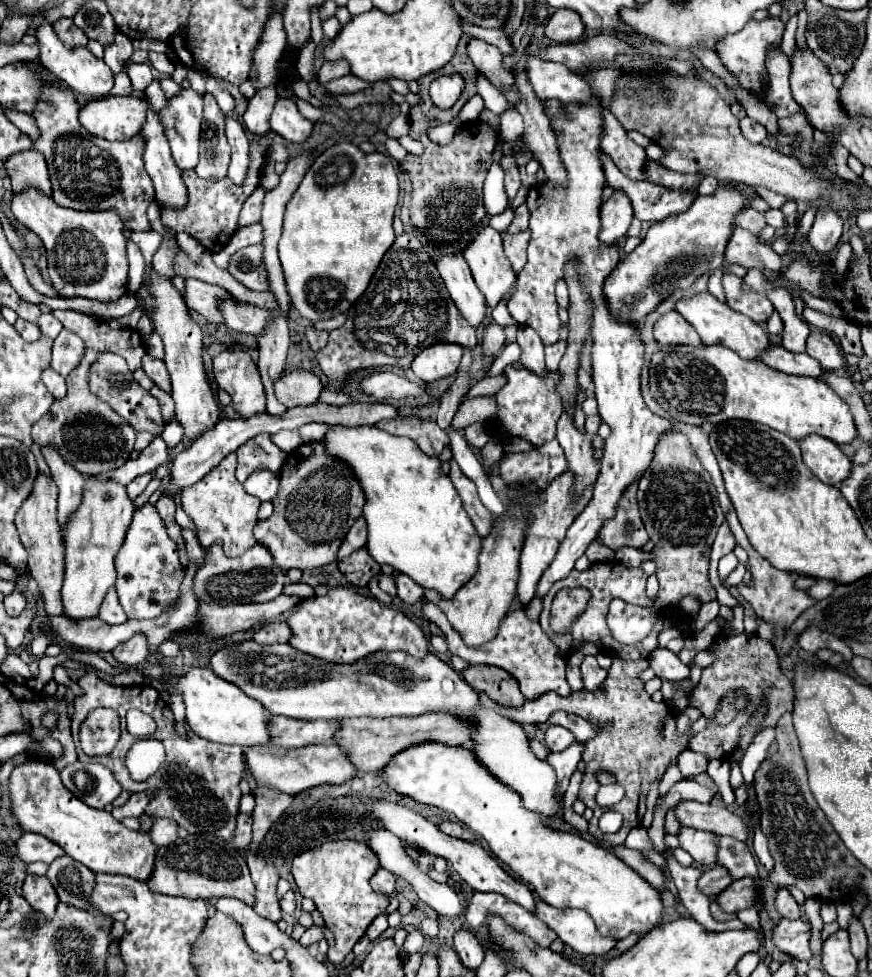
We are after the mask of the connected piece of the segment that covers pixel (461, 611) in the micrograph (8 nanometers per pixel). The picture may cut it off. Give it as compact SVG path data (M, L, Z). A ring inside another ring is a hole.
M528 495L522 503L512 503L512 511L504 513L498 517L498 523L494 525L492 537L482 539L482 553L480 553L480 567L478 573L454 595L454 599L440 599L436 591L426 591L426 599L434 601L444 615L448 617L450 625L460 633L462 641L468 647L480 647L488 641L492 641L498 633L500 621L506 617L512 599L516 595L516 585L518 585L518 575L520 575L520 551L522 551L522 539L524 531L528 527L524 507L528 503L536 503L538 495Z

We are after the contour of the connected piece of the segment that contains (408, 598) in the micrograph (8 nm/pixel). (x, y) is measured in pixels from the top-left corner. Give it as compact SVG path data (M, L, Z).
M398 573L396 575L396 587L398 587L398 597L408 605L424 601L424 589L418 587L414 581L410 581L408 575Z

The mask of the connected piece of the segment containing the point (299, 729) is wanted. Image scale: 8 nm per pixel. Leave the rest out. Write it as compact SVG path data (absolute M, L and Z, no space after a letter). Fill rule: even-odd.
M274 717L270 723L270 735L274 735L272 743L282 745L282 747L306 747L306 745L316 745L316 743L330 743L334 735L340 729L338 719L292 719L292 717Z

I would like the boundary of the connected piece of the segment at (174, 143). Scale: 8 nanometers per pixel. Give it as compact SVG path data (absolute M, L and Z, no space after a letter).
M186 89L178 97L170 99L160 111L160 123L170 143L172 159L180 171L188 171L198 165L202 109L202 97L198 97L196 91Z

